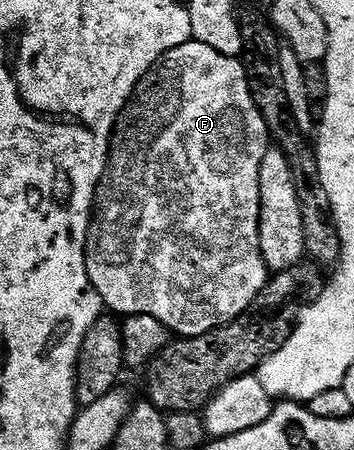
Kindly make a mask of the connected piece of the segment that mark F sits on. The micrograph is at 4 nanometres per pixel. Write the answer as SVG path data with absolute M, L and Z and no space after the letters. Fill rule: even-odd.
M193 39L191 42L184 44L181 48L175 48L168 53L155 69L144 77L139 88L136 89L136 95L132 97L127 108L120 114L120 119L116 121L116 131L112 133L112 146L108 153L108 170L102 185L102 199L98 204L98 223L94 228L94 243L88 250L88 273L92 279L92 284L98 290L100 300L104 304L105 309L110 313L117 312L120 318L127 318L136 315L149 315L150 318L156 318L162 326L180 338L191 338L194 336L205 336L211 332L217 332L220 328L227 328L229 324L235 324L255 305L260 299L260 293L264 291L264 287L269 282L270 273L266 262L262 258L262 246L260 245L260 171L262 170L262 160L266 158L270 147L270 137L268 135L268 127L262 118L262 114L258 110L256 100L252 97L253 81L250 79L250 72L247 67L240 65L241 61L234 56L226 54L218 54L218 50L214 50L210 46L206 46L202 42Z

